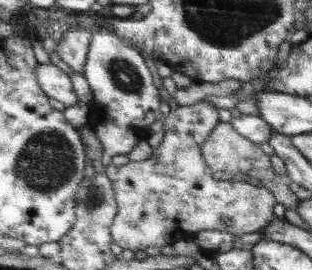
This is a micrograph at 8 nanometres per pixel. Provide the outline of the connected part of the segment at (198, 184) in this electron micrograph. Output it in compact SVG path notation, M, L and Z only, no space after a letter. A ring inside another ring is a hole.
M200 102L193 106L180 106L178 109L172 110L170 115L164 119L165 121L165 130L167 131L164 140L160 146L153 151L153 155L147 160L141 160L139 162L129 162L123 166L117 167L114 164L107 166L106 173L113 179L114 187L117 191L117 198L121 205L119 214L115 224L112 227L113 230L113 240L116 244L120 245L122 248L130 249L136 253L137 251L146 250L148 247L159 247L160 249L164 245L176 245L177 241L184 240L194 240L196 233L202 230L220 230L225 232L232 232L236 235L244 235L244 233L256 233L260 230L263 230L265 227L268 227L273 223L274 220L278 219L274 209L279 204L275 193L268 188L266 185L262 184L261 186L251 185L248 183L234 183L234 182L225 182L221 180L214 180L212 174L215 172L214 169L211 169L207 165L207 161L204 158L204 145L206 141L210 140L210 137L213 136L214 131L221 124L220 121L220 108L210 102ZM222 217L228 218L231 220L231 226L226 226L222 224Z

